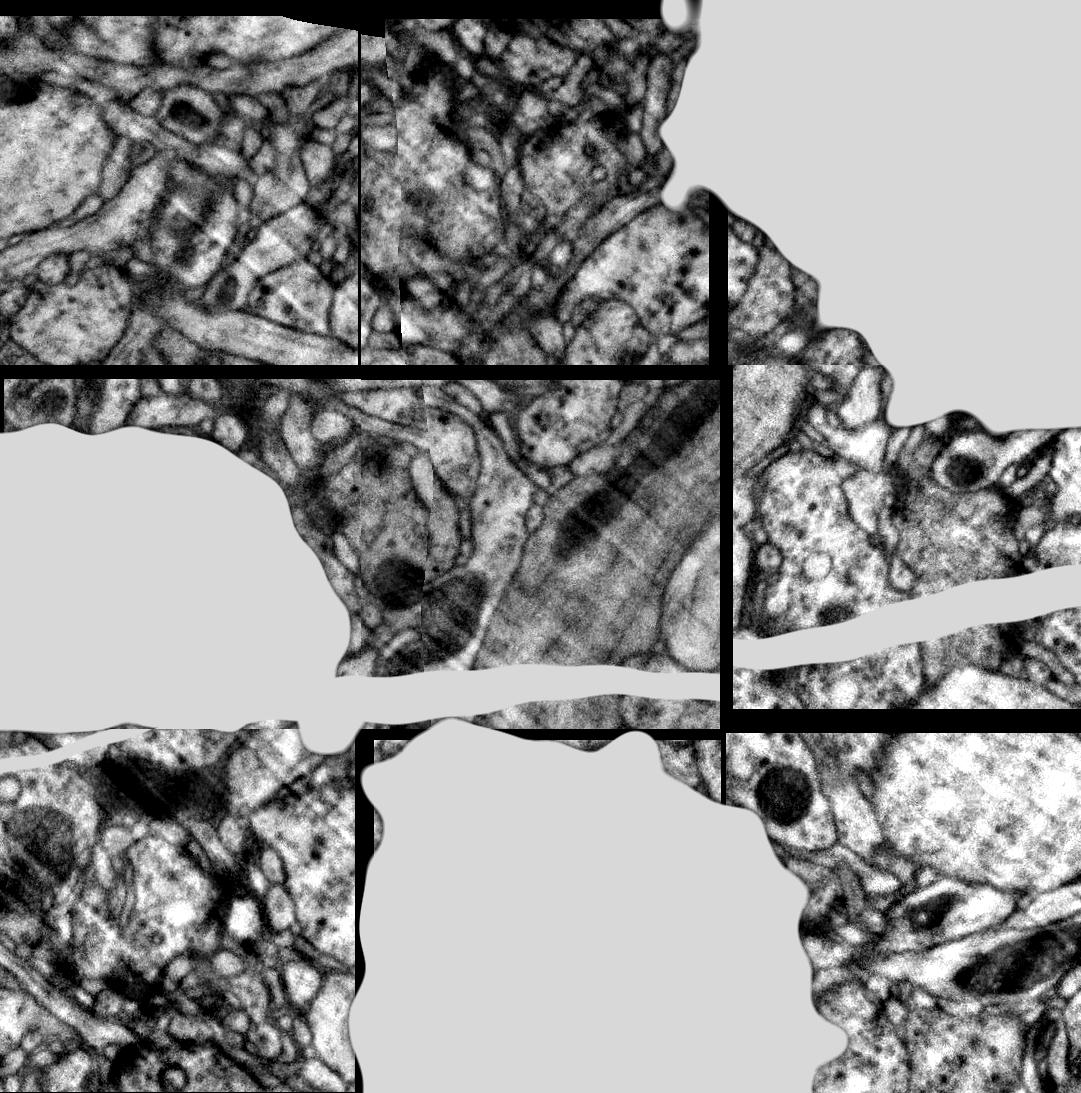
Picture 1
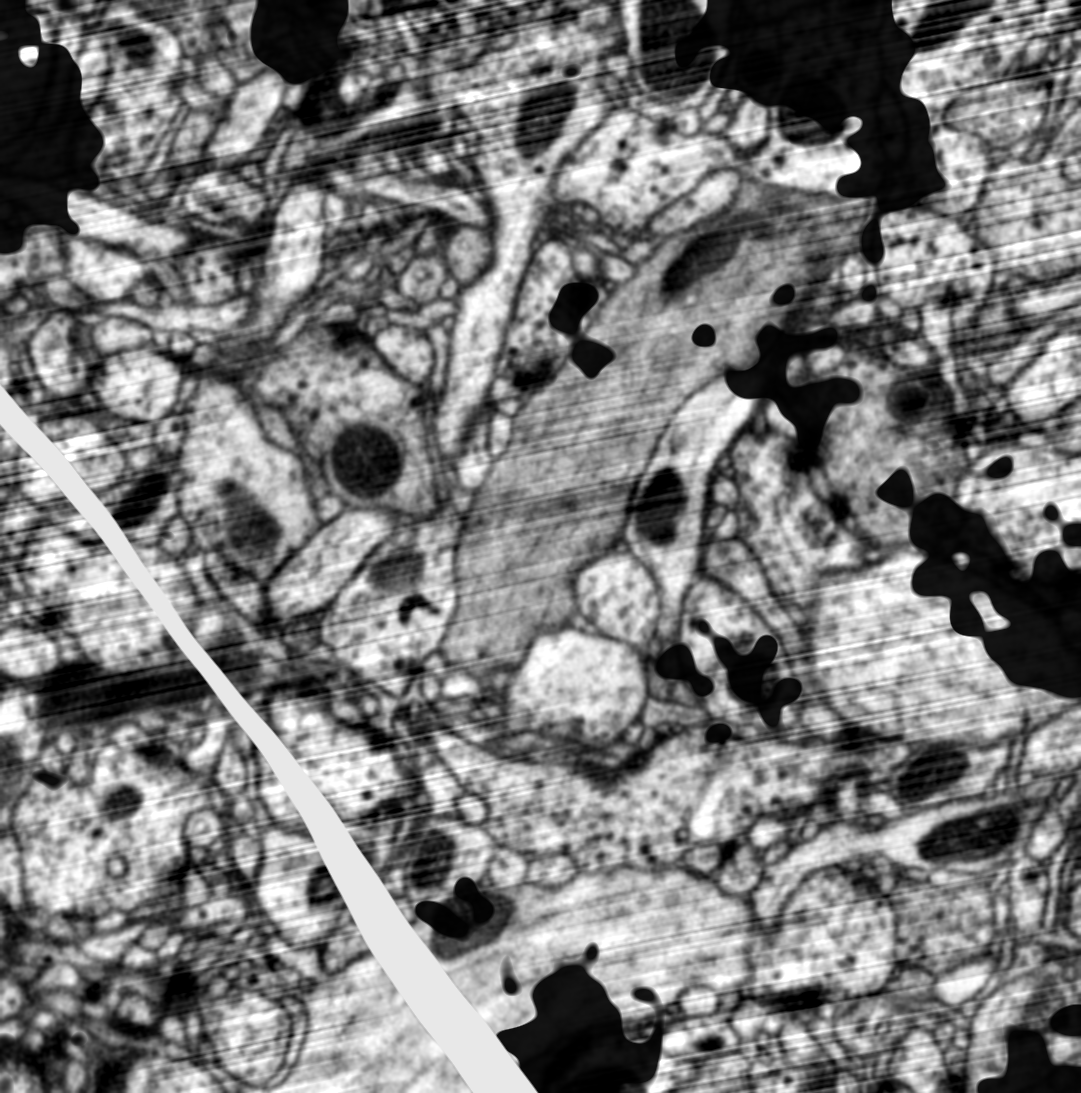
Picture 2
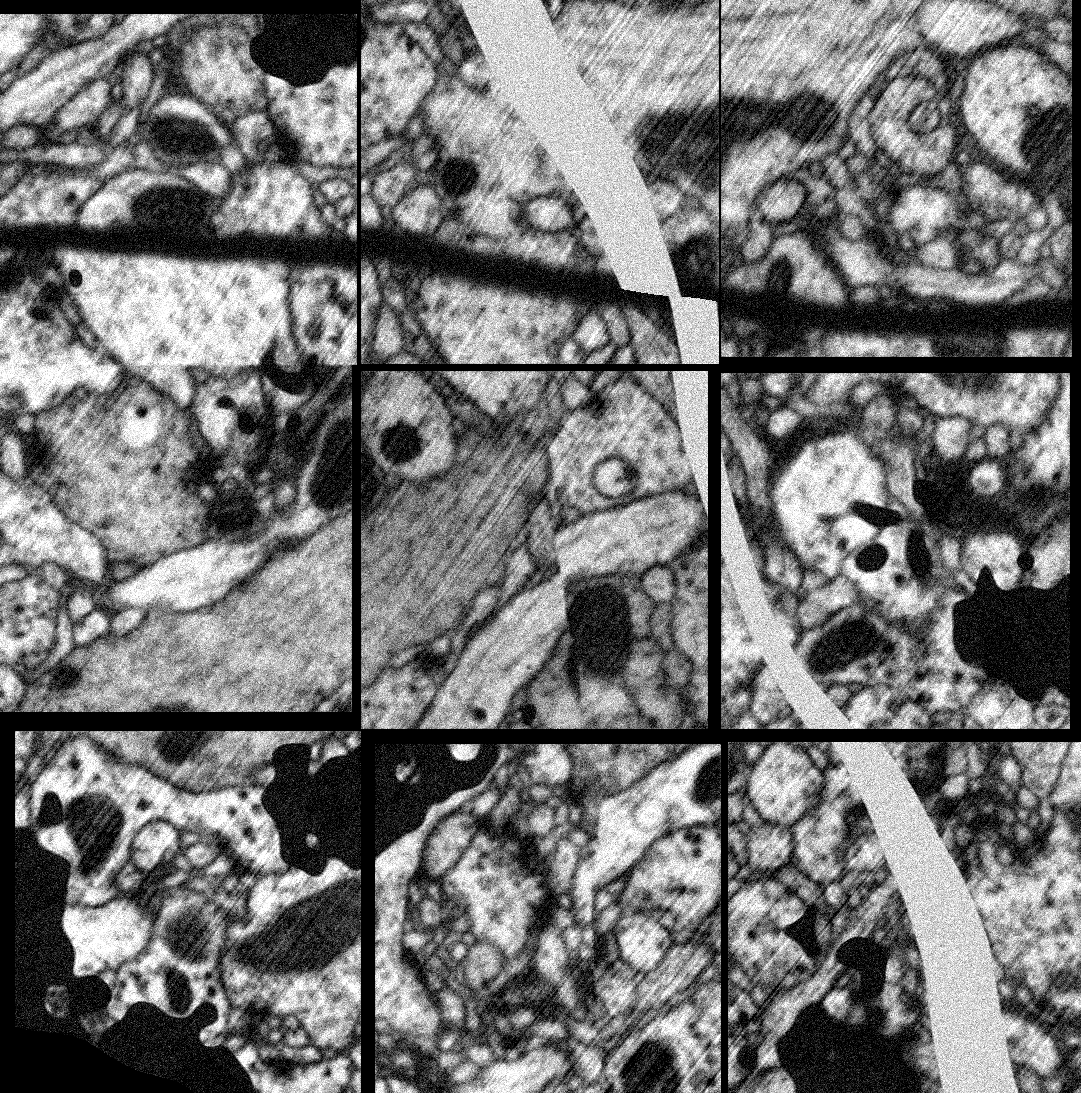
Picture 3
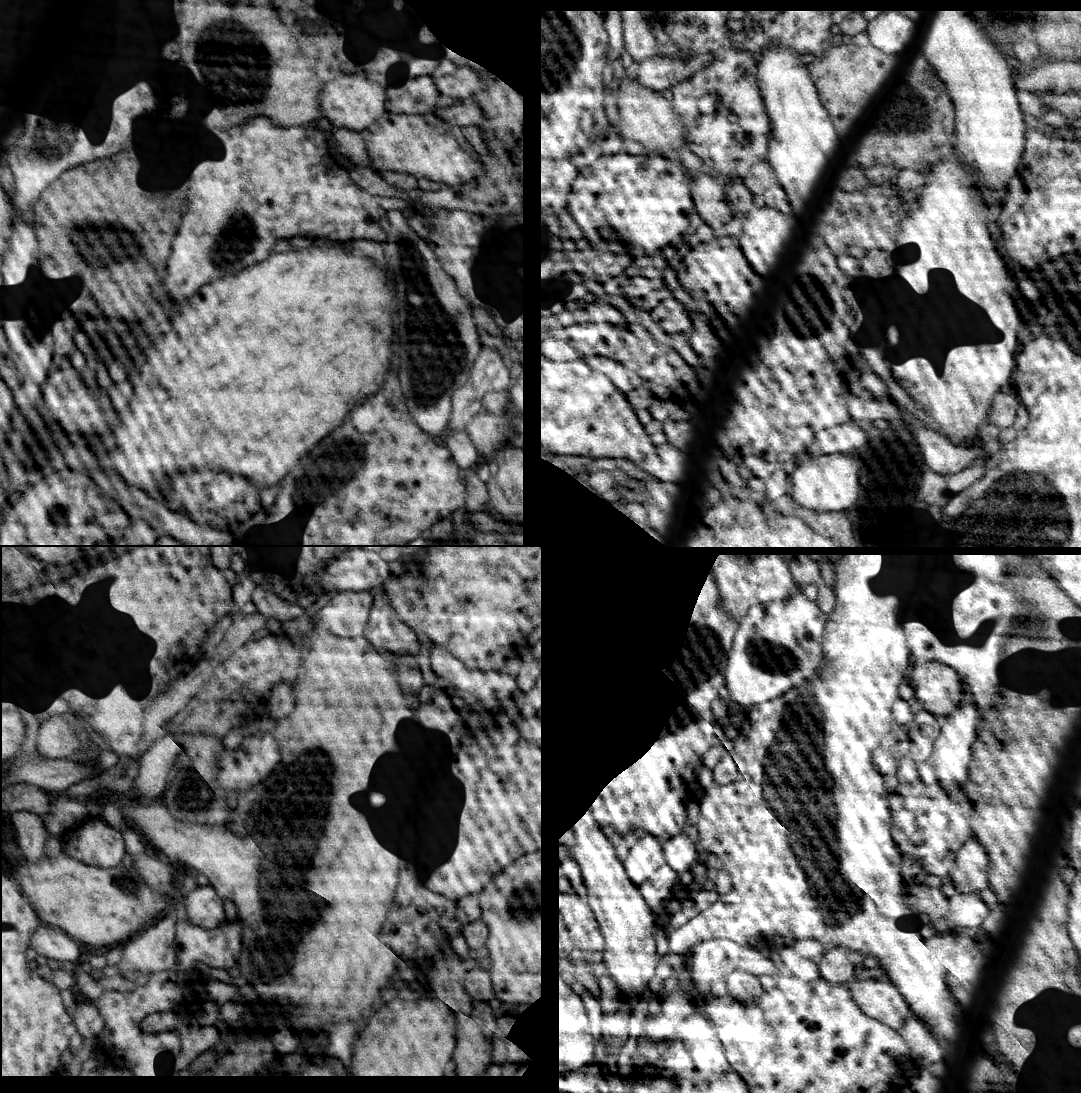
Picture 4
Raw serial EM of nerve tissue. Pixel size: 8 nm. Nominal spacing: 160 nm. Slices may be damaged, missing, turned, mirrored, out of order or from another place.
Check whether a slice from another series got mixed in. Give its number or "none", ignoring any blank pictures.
none

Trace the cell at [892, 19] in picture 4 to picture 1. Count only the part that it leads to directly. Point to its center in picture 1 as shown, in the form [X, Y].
[449, 444]

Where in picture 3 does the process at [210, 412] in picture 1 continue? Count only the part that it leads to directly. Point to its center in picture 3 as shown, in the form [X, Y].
[767, 845]

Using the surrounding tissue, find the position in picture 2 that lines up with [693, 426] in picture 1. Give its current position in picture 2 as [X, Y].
[655, 329]

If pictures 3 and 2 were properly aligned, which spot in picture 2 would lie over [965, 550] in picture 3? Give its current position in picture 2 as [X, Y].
[46, 651]

